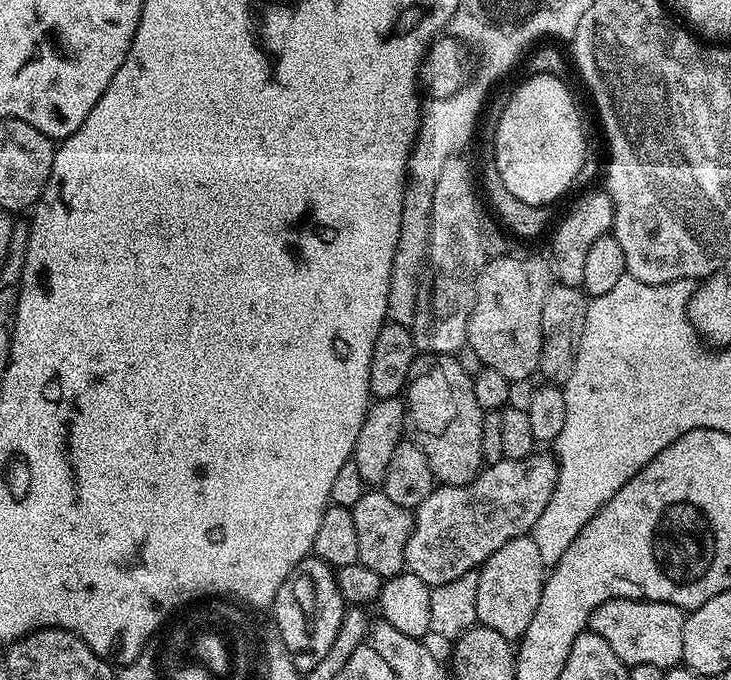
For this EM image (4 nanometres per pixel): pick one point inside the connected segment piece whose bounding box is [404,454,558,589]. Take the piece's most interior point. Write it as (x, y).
(456, 530)

